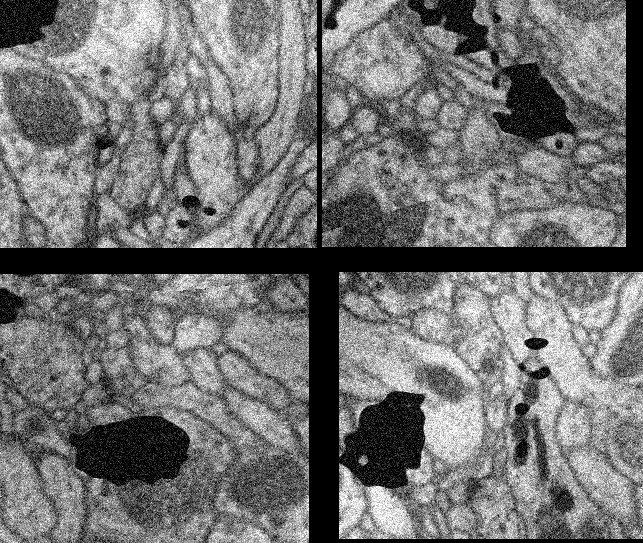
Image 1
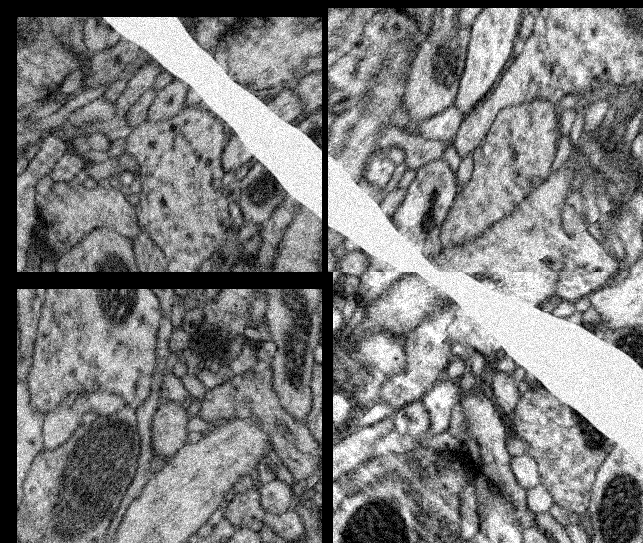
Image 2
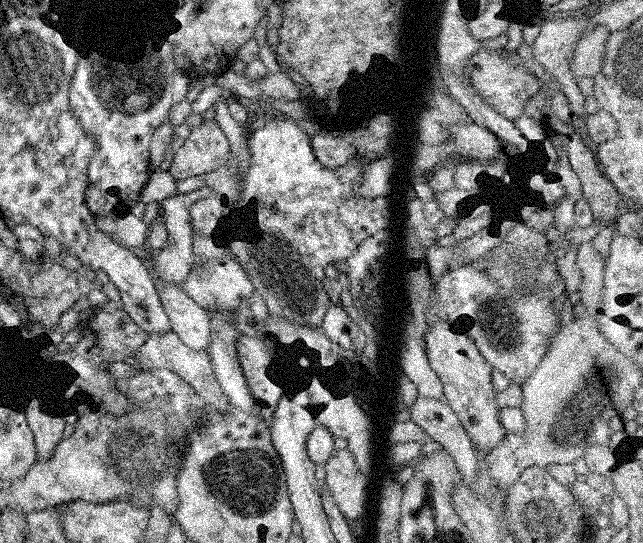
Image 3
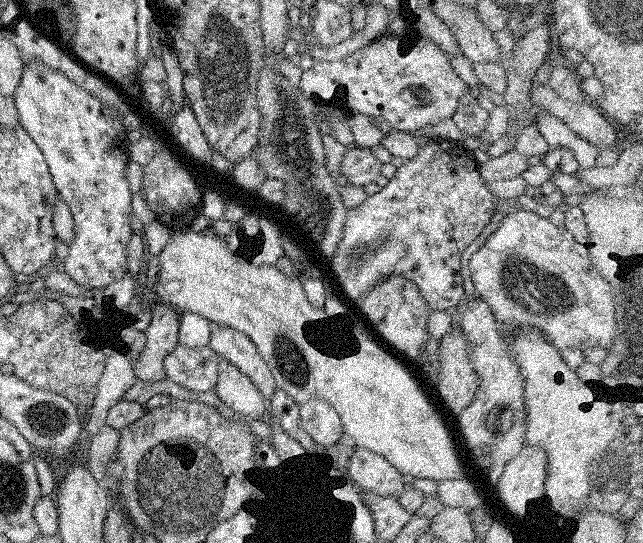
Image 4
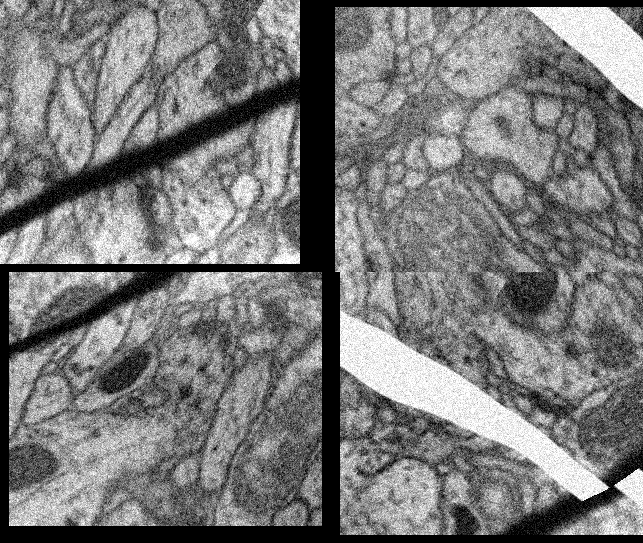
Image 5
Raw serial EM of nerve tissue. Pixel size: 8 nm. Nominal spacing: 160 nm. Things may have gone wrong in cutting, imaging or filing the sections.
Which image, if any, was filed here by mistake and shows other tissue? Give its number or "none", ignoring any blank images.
none

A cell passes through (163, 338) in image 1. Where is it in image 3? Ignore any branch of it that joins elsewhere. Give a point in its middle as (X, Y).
(175, 261)

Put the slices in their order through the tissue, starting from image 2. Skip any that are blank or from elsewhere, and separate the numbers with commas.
2, 4, 1, 3, 5

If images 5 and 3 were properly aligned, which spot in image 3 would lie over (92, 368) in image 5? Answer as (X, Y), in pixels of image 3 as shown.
(226, 339)

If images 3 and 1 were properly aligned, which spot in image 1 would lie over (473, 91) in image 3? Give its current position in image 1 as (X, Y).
(411, 35)

